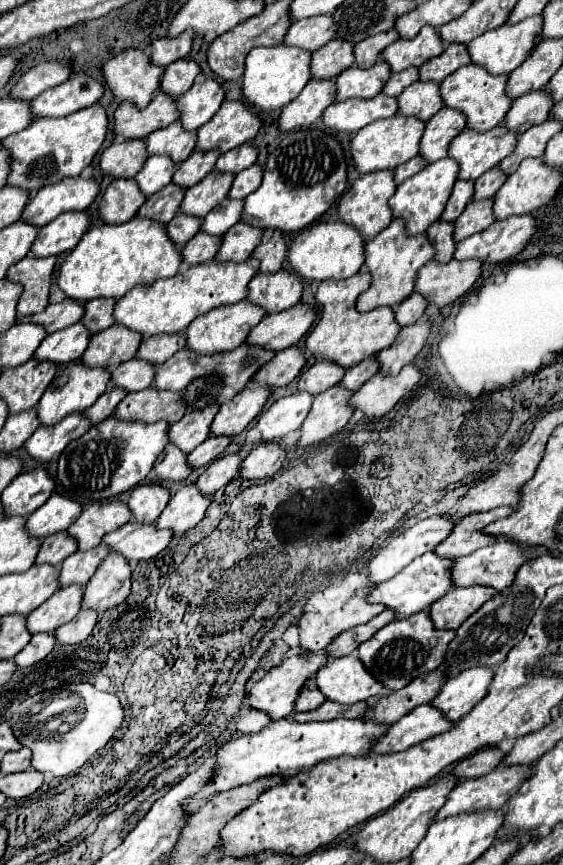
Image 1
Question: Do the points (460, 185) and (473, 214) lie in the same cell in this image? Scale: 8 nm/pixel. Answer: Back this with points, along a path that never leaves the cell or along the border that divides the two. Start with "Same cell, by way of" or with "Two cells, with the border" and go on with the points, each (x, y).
Two cells, with the border (453, 223), (463, 213), (463, 210), (465, 210), (467, 204), (472, 199)

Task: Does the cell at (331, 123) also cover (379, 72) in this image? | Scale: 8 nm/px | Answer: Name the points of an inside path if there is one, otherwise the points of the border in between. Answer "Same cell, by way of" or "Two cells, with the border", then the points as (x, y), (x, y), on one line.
Two cells, with the border (334, 102), (344, 102), (350, 100), (351, 98), (360, 98), (366, 100), (369, 98), (374, 98), (375, 96), (377, 96), (377, 94), (381, 93)

